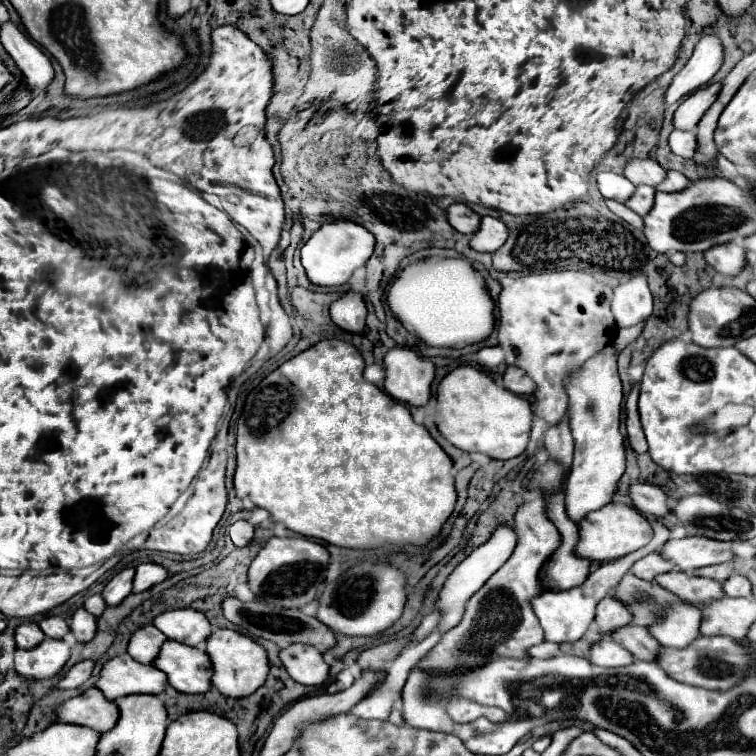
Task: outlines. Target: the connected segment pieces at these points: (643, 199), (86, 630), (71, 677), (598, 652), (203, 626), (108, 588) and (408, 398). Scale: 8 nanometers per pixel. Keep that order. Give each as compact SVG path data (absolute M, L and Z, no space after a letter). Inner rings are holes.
M639 185L637 191L625 201L625 205L629 209L633 209L635 213L639 213L641 217L645 217L651 207L653 207L653 195L655 195L655 189L649 187L649 185Z
M83 607L77 609L71 617L71 635L75 637L77 643L83 643L83 641L91 641L97 633L97 619L87 613Z
M81 661L77 665L73 665L67 675L59 681L59 689L75 689L75 687L81 687L89 677L91 677L91 669L93 669L95 661Z
M601 639L591 647L589 661L599 667L625 667L625 665L631 665L635 659L627 649L623 649L615 641Z
M191 607L187 609L175 609L165 611L153 619L153 625L167 635L167 639L191 645L191 647L203 647L203 643L213 633L213 627L209 619ZM171 635L183 635L183 637L171 637Z
M123 569L121 573L117 573L103 589L103 599L107 603L107 607L119 605L129 593L131 593L131 581L133 581L135 569Z
M407 347L385 353L385 391L401 403L425 407L431 399L435 365Z

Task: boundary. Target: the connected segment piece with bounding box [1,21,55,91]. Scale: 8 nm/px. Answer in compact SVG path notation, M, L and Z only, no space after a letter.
M11 21L1 27L1 41L9 55L15 59L17 67L23 71L27 87L31 91L43 91L51 85L55 71L49 57Z

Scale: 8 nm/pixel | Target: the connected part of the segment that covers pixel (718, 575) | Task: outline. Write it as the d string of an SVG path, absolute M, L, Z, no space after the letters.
M721 563L721 565L711 565L711 567L701 567L701 569L695 569L693 575L703 575L703 577L711 577L719 583L723 583L729 575L733 573L731 569L731 563Z

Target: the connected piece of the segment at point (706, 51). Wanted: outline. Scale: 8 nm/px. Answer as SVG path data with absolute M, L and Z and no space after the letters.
M703 37L695 51L693 57L687 61L687 65L675 75L673 83L669 85L665 93L665 105L673 105L681 97L693 93L695 89L707 85L711 77L719 71L723 63L723 45L717 37Z

